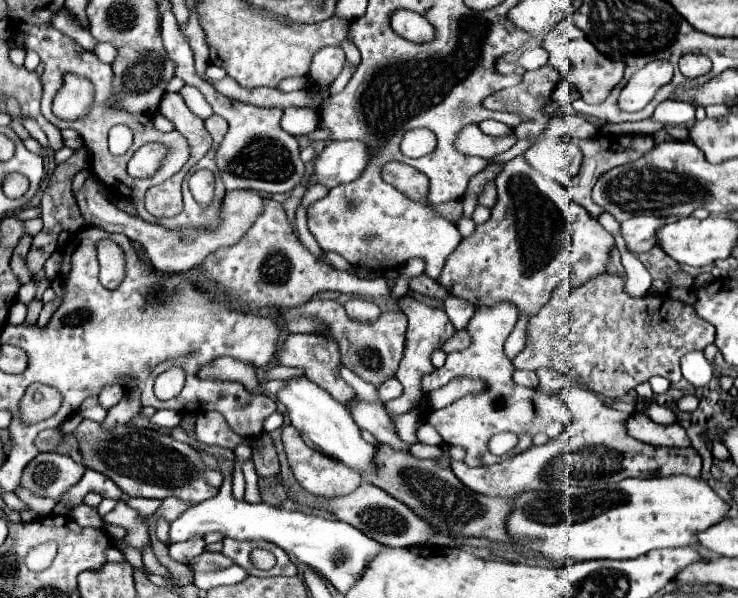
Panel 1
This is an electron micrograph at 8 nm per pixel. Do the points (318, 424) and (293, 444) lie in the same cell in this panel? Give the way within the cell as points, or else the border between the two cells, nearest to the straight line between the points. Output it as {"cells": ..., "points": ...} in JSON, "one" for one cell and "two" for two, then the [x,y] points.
{"cells":"two","points":[[291,425],[300,433],[302,440],[310,448],[323,452],[323,455],[330,456],[331,459],[340,460],[347,467],[361,473]]}

